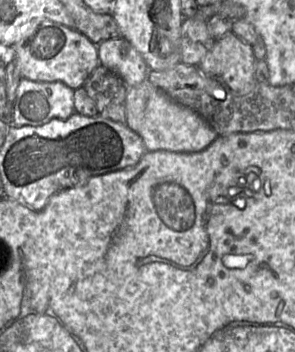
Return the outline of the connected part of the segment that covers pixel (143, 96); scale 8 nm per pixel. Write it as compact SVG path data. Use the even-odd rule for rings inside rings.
M147 79L127 88L125 124L143 140L146 151L199 152L217 138L218 134L197 112L167 96Z

